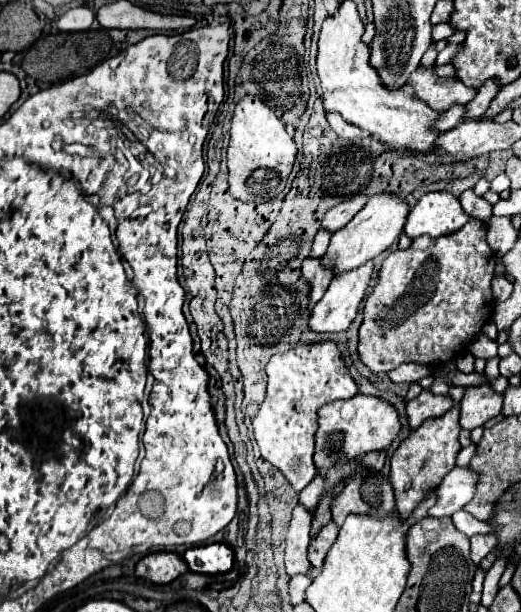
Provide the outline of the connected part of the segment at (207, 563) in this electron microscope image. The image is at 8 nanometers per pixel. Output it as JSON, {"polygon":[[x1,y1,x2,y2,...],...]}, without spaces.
{"polygon":[[223,543,197,545,185,551,183,561,193,573,217,575,217,573,227,573,233,567,233,551]]}

